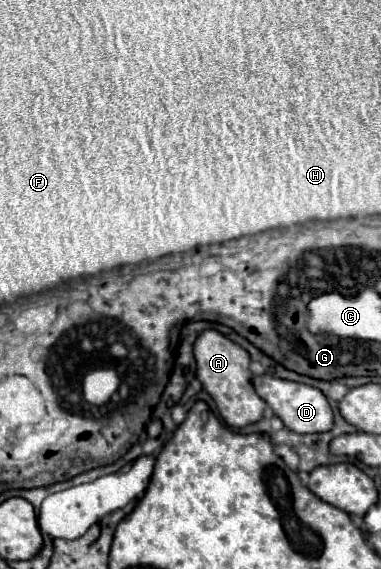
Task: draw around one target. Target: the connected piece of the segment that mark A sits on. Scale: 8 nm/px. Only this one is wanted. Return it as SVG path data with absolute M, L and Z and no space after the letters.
M208 329L198 335L198 339L194 343L194 357L198 363L198 371L196 371L198 381L204 385L208 395L214 399L222 419L230 427L246 427L246 425L252 425L262 419L266 403L254 391L252 373L248 369L250 357L240 345L232 343L222 333Z

